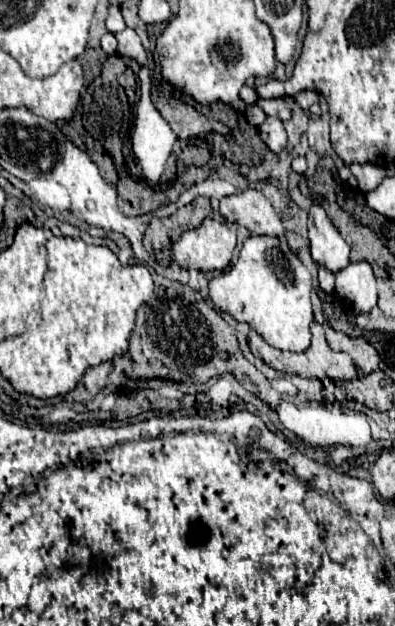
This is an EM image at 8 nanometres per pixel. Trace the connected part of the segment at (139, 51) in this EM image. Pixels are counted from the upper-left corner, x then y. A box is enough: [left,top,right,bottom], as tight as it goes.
[116,27,148,66]

